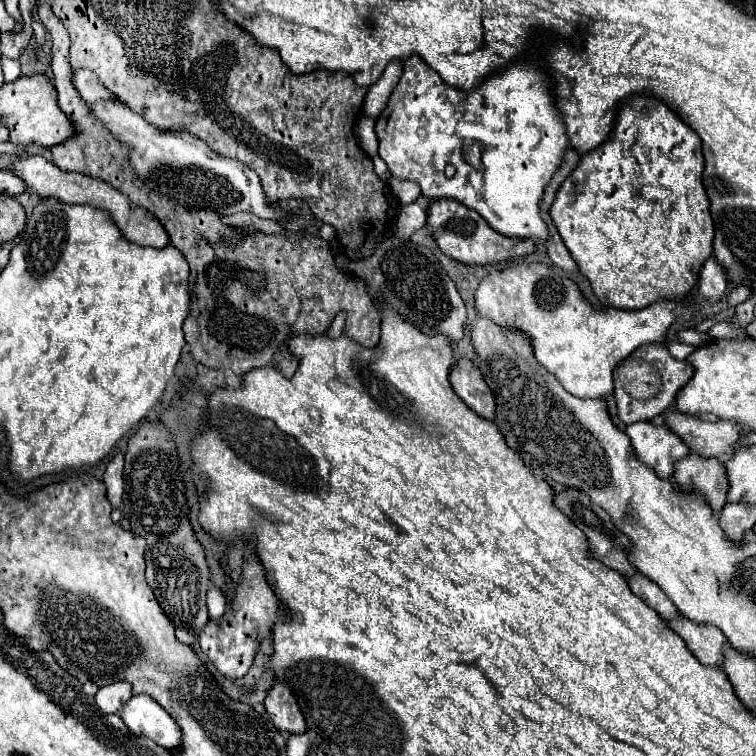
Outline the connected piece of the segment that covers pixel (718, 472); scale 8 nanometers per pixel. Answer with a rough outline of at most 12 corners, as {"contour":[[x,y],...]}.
{"contour":[[687,454],[673,478],[703,492],[715,512],[727,502],[729,480],[717,458]]}

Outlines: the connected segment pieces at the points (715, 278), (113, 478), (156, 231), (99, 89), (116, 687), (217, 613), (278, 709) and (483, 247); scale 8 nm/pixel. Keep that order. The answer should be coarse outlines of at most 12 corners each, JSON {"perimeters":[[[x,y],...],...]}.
{"perimeters":[[[709,256],[697,282],[703,298],[727,292],[725,268]],[[123,454],[107,464],[103,482],[109,502],[123,508]],[[41,156],[11,170],[41,198],[107,208],[123,236],[165,248],[169,234],[105,180],[65,172]],[[75,70],[73,84],[89,104],[117,102],[89,70]],[[129,682],[99,688],[95,702],[105,714],[117,714],[131,698]],[[209,588],[209,618],[225,614],[227,602],[219,588]],[[289,684],[265,698],[273,724],[285,734],[307,730]],[[433,200],[427,226],[465,264],[535,252],[533,240],[495,232],[481,214]]]}

